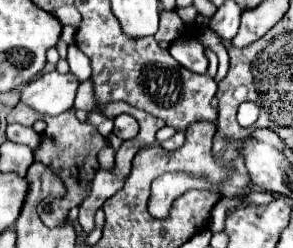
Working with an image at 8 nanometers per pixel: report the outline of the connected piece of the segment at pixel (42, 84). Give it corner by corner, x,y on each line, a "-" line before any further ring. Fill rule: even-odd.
57,70
39,76
35,82
29,82
21,90
19,102
33,108
39,114
57,116
73,106
79,80
69,74
59,74

